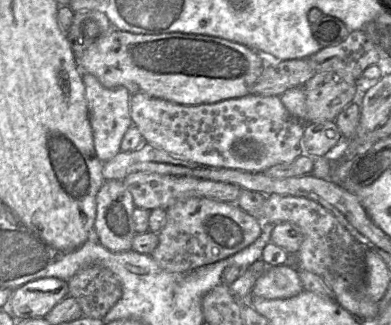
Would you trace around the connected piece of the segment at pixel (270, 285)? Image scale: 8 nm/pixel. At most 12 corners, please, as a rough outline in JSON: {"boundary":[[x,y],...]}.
{"boundary":[[294,261],[271,266],[250,297],[291,298],[304,290]]}

